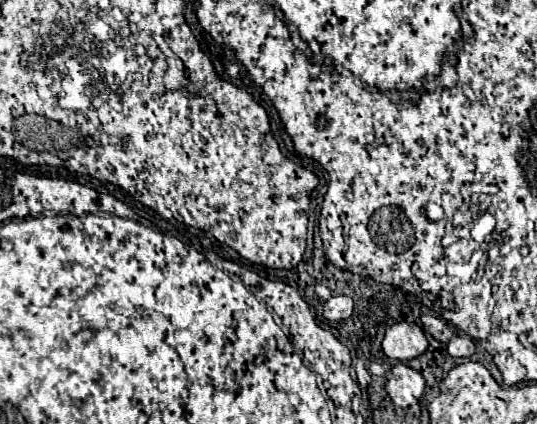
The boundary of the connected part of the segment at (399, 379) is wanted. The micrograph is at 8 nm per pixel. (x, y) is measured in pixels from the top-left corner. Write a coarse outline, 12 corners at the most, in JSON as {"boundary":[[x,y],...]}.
{"boundary":[[395,364],[385,390],[395,406],[407,408],[423,396],[417,370]]}

